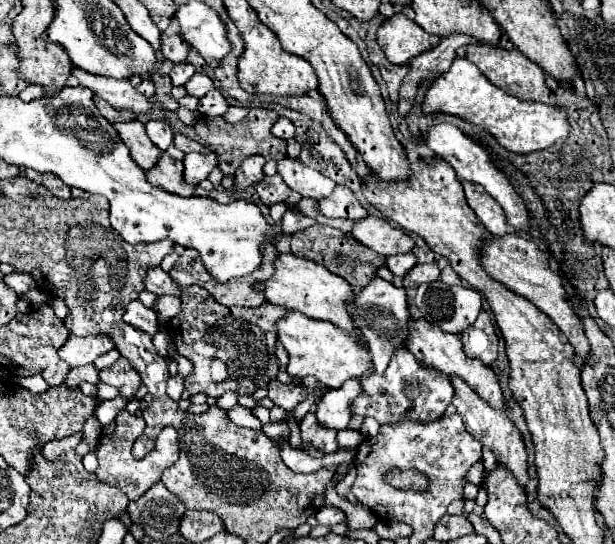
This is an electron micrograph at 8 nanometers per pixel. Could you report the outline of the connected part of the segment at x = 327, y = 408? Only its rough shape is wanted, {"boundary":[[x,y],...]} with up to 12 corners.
{"boundary":[[348,380],[318,400],[322,426],[346,430],[360,380]]}

